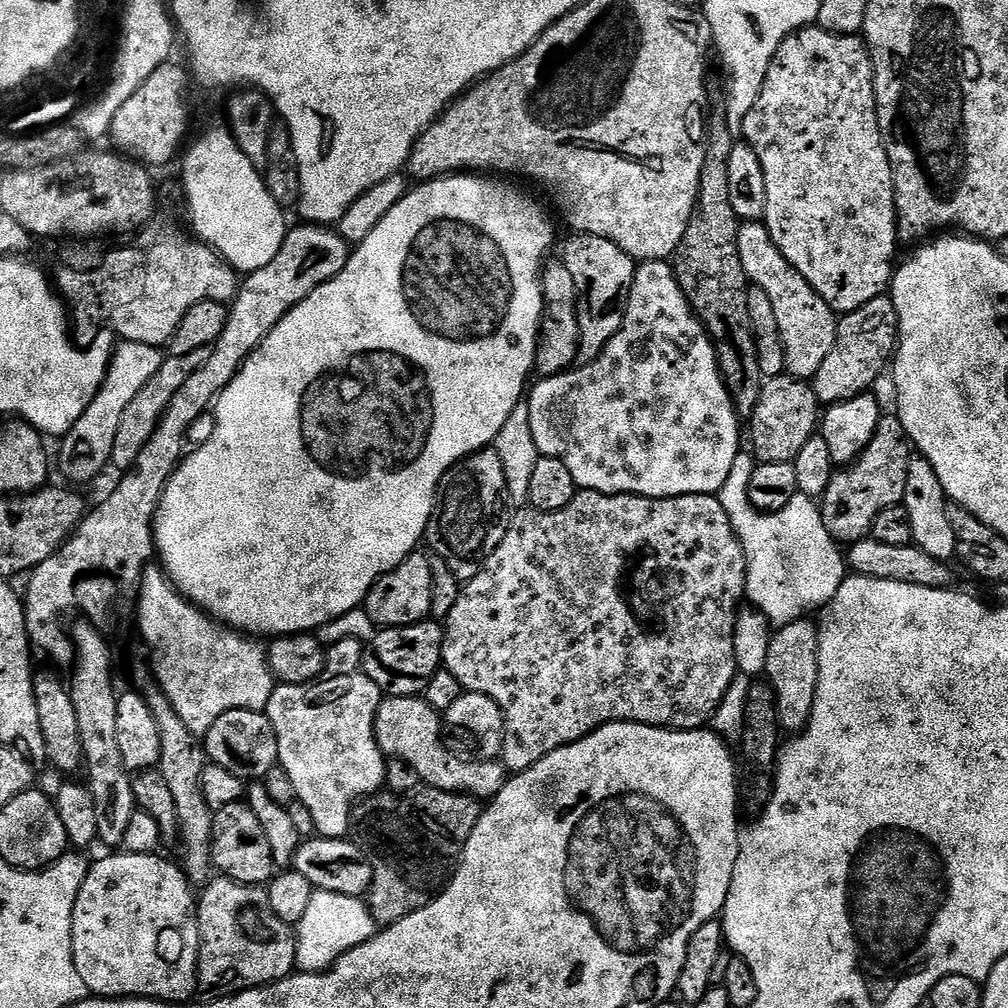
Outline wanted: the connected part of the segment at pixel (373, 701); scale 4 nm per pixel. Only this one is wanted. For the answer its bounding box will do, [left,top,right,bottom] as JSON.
[266,640,388,840]

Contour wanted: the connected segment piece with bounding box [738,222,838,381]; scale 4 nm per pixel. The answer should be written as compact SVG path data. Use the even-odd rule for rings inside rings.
M760 222L741 223L738 230L738 258L742 258L742 270L755 287L766 290L774 306L774 318L778 318L778 330L782 334L782 346L786 354L785 373L797 380L811 381L818 374L822 362L834 350L837 313L832 307L786 262L782 250L774 246L767 228Z

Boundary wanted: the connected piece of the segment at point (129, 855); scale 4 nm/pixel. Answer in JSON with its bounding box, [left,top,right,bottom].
[72,852,200,1004]

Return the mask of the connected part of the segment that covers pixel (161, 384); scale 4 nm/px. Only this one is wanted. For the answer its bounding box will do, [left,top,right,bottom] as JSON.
[111,348,211,470]

